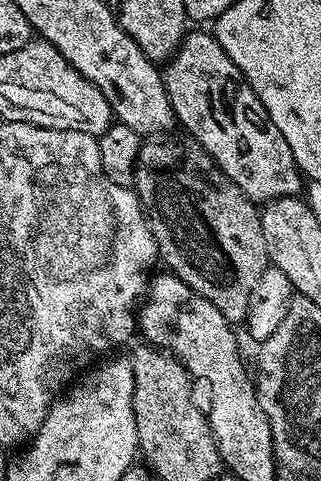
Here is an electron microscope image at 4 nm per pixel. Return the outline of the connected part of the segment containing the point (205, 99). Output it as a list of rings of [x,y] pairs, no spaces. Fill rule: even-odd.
[[[190,31],[178,46],[176,52],[169,57],[163,68],[167,98],[171,98],[173,115],[176,123],[186,128],[188,135],[200,144],[203,150],[217,163],[254,202],[268,202],[284,196],[297,196],[303,188],[303,173],[297,167],[295,154],[291,154],[291,146],[287,146],[287,138],[279,134],[279,126],[271,122],[265,107],[259,102],[255,90],[241,76],[241,71],[231,62],[231,58],[219,46],[216,35],[209,32]]]

